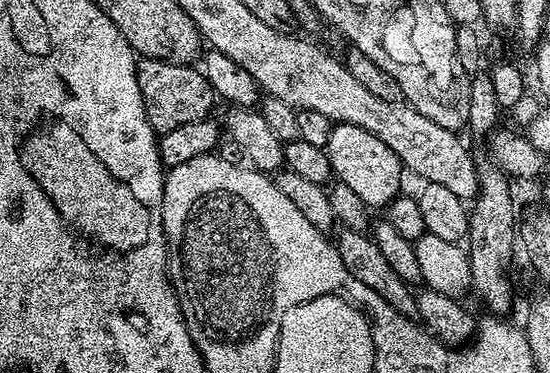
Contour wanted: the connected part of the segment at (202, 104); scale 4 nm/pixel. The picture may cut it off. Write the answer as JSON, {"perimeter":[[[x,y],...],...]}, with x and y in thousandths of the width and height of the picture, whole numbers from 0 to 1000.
{"perimeter":[[[253,153],[249,169],[247,214],[255,225],[265,319],[282,362],[304,359],[313,354],[313,343],[327,343],[327,332],[349,332],[349,322],[364,322],[384,303],[393,255],[365,185],[282,155]]]}

